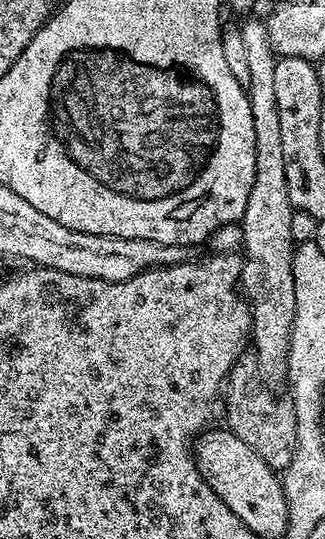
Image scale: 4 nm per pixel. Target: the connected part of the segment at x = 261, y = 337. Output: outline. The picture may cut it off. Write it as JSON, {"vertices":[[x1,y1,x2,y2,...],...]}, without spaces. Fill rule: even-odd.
{"vertices":[[263,18,246,20,245,23,242,23,240,32,242,33,242,41,246,41,246,62,250,68,250,81,246,85,246,90,248,92,248,100,250,101,250,113,254,117,254,185,250,185,250,197,246,201,246,209,244,210,242,220,242,230,244,232,242,251,246,256,244,259,244,270,242,272,242,291,246,299,246,294,248,294,249,300,247,299,247,302,251,304,250,310,252,312,252,326,254,328,254,347,256,343,257,361,255,360,255,362,257,363,259,374,263,377,263,380,267,383,269,388,277,389,276,387,283,388,288,378,288,334,292,331,292,318,294,317,294,273,292,272,292,253,294,250,294,242,292,243,292,215,294,216,294,208,290,201,290,193,286,189,286,157,282,154,282,125,278,118,278,97,276,96,274,86,274,69,276,68,278,56,276,52,268,46,268,25]]}

